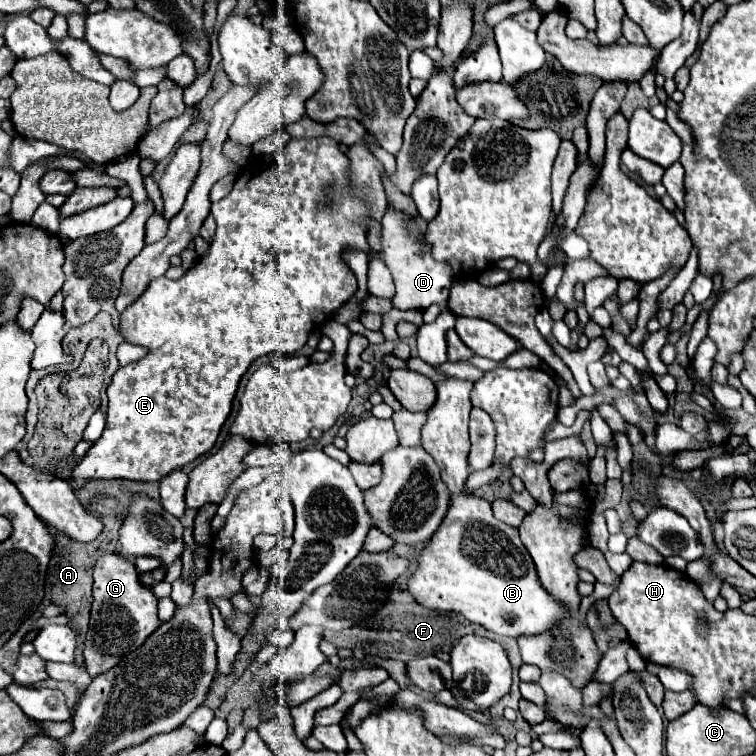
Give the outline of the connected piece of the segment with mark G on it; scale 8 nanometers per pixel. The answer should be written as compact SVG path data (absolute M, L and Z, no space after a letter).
M104 552L94 566L94 602L90 612L90 630L84 642L84 666L94 678L116 666L126 654L144 644L144 640L158 628L156 596L150 588L140 584L140 572L134 562L116 552Z

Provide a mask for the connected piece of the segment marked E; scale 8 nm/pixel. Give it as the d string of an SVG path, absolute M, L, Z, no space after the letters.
M290 138L284 150L272 156L269 164L261 159L261 169L259 163L245 169L232 192L212 204L218 230L208 252L182 278L152 280L146 292L120 314L124 340L146 346L148 356L112 376L106 390L106 428L72 472L78 486L88 478L160 480L210 452L248 366L264 354L298 352L308 334L328 322L356 294L356 274L344 262L344 254L348 250L370 254L368 220L372 216L368 200L352 194L348 156L340 150L338 140L326 138Z

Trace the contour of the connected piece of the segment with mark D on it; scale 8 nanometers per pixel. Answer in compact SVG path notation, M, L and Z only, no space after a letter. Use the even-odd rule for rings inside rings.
M388 208L386 216L382 218L382 258L384 264L390 268L394 284L396 284L396 294L392 298L394 308L398 310L426 310L432 304L440 304L448 300L448 290L452 286L452 270L448 264L440 264L434 258L430 258L430 252L422 240L424 236L420 234L420 228L414 218L396 212ZM426 248L426 254L420 254Z

